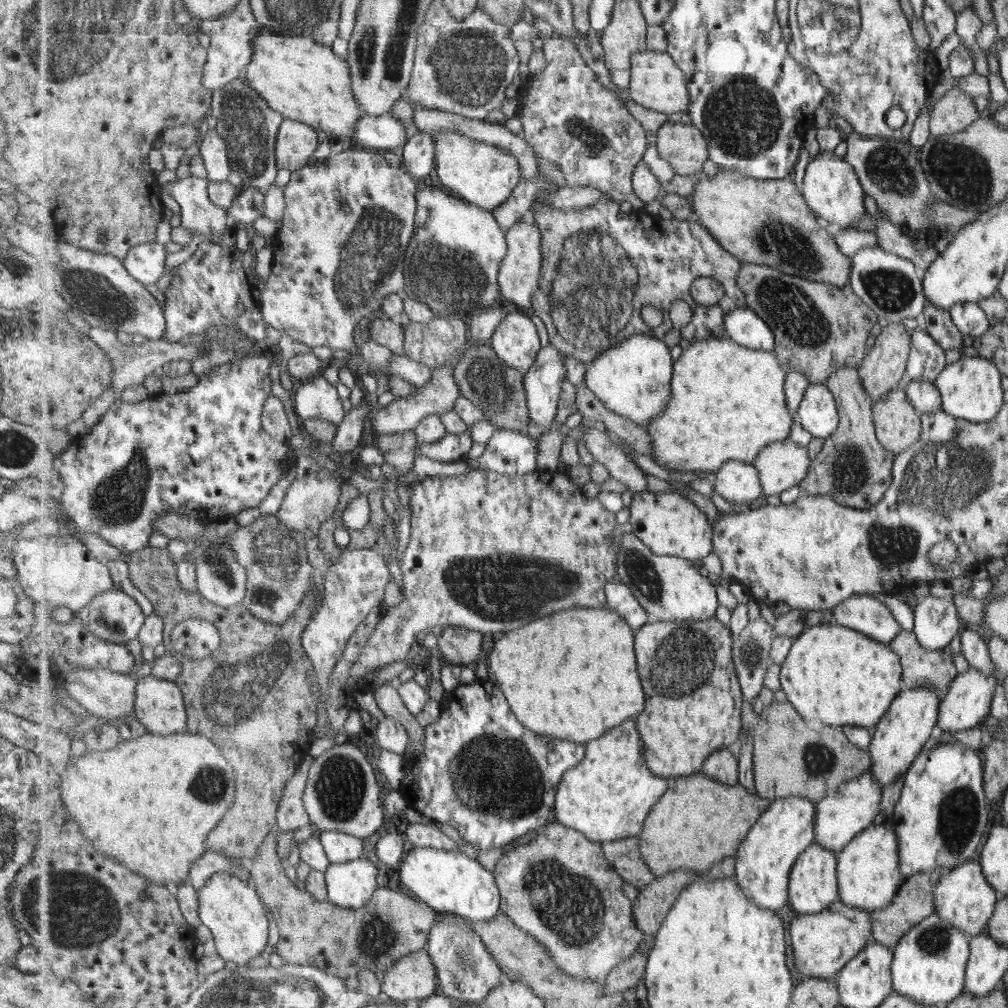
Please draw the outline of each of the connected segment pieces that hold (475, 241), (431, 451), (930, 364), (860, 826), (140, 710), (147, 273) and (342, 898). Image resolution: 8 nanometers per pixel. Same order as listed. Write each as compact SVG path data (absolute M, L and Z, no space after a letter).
M424 182L418 190L418 212L414 236L406 252L406 288L414 297L428 304L436 315L471 315L491 306L500 298L499 271L509 244L506 231L488 210L466 202L444 187Z
M445 432L440 438L433 439L431 444L418 443L416 456L452 463L467 460L473 445L474 440L469 434Z
M916 328L911 333L911 348L904 372L904 382L911 380L933 382L946 366L944 351Z
M869 770L857 779L839 788L833 795L818 801L815 810L815 844L841 853L860 833L873 825L873 820L881 812L883 800L883 785L874 772Z
M146 673L138 679L137 695L134 708L136 718L147 727L149 733L169 736L189 732L189 709L185 693L177 681L165 680Z
M155 242L130 248L129 254L124 259L126 269L131 276L148 287L153 287L163 278L163 274L166 273L165 262L167 262L167 252L163 245Z
M366 858L330 864L326 870L329 901L348 909L365 907L379 889L377 865Z

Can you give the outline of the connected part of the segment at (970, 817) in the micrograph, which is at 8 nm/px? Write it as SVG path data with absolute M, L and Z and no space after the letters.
M963 743L937 744L926 751L921 750L902 778L903 786L891 817L898 838L898 867L903 879L921 874L921 871L934 871L935 867L949 870L967 863L983 836L983 828L987 826L979 756Z

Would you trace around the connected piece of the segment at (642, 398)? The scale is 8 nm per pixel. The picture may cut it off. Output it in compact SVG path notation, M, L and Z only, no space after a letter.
M635 335L623 343L603 352L595 361L588 362L584 383L615 414L627 417L648 428L658 416L667 412L674 392L675 362L671 358L671 345L664 339L649 335Z

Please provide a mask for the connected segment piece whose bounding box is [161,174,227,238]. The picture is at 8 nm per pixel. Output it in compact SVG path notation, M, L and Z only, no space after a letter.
M190 174L183 179L167 182L161 187L166 186L167 192L181 206L181 224L192 230L194 234L201 234L208 238L219 238L227 231L227 212L223 207L216 205L210 197L208 191L210 180L208 178L197 178Z

